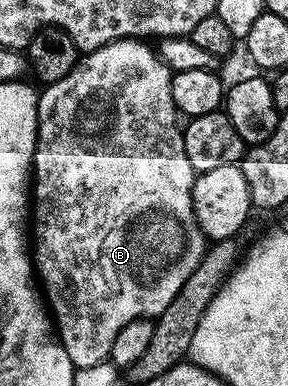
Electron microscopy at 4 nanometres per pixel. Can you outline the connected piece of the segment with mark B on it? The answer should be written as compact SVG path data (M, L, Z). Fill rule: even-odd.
M132 37L119 39L116 43L107 43L95 51L88 51L68 75L61 77L61 81L46 84L39 95L39 134L35 136L33 164L33 266L45 302L53 316L58 337L75 368L104 362L110 356L113 337L117 337L117 333L121 333L125 325L135 319L154 320L161 314L169 305L169 301L173 301L173 297L181 293L181 285L189 281L189 273L197 269L205 250L205 236L195 220L191 200L191 187L195 183L197 172L193 165L189 165L189 157L185 153L181 116L175 109L171 92L173 72L159 58L154 46L146 47L143 43L146 42L142 38Z

